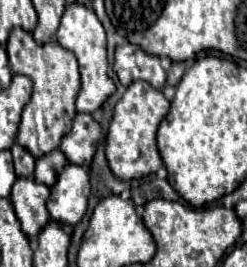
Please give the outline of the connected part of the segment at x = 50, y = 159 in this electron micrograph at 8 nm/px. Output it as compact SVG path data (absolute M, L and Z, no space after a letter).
M55 148L53 152L37 158L37 162L35 162L37 180L53 186L53 180L57 180L57 168L61 168L61 164L67 164L67 158L59 148Z

